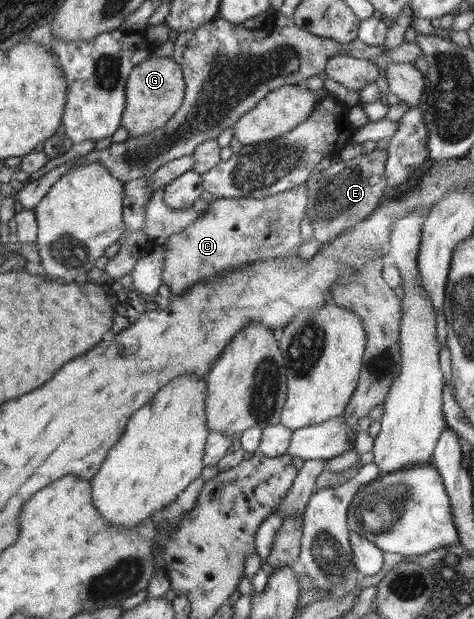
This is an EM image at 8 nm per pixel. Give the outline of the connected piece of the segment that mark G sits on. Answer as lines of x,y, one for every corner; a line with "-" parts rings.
149,57
141,64
138,64
129,74
126,88
126,106
122,115
121,126
126,128
130,137
142,136
151,130
165,125
171,116
181,107
185,97
185,80
180,66
172,58

